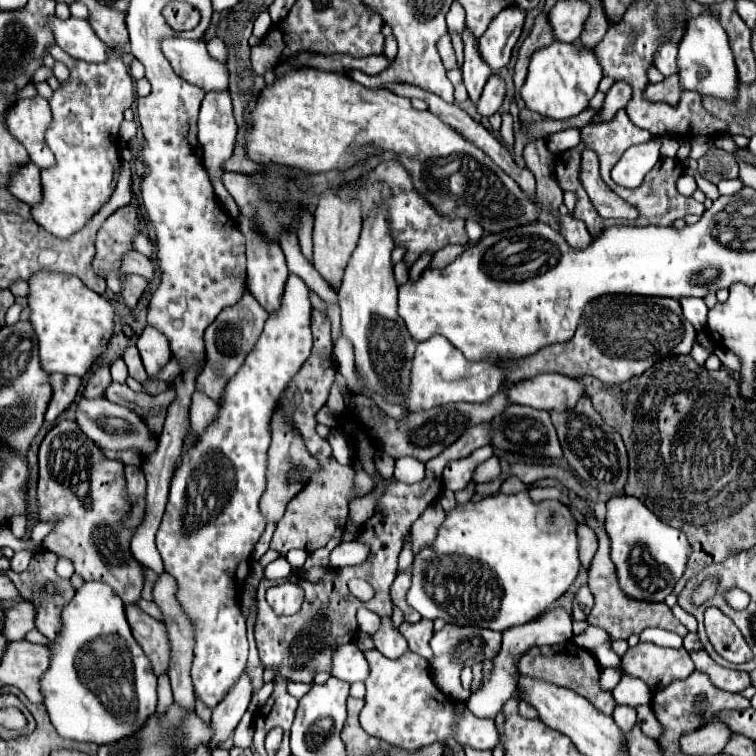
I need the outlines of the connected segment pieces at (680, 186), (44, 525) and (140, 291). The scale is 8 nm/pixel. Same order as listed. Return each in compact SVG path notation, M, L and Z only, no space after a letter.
M681 174L679 180L677 180L677 190L685 196L691 196L695 190L697 190L697 184L695 184L695 178L689 176L689 174Z
M39 522L37 526L33 526L33 530L31 530L31 540L35 540L37 544L41 544L43 542L43 538L49 534L53 530L53 522Z
M129 274L125 276L125 290L123 290L123 298L127 302L129 308L135 308L139 298L147 292L149 288L149 280L143 278L143 276L137 276L137 274Z

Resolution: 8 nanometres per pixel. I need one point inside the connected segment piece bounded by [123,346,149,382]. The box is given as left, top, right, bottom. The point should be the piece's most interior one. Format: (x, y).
(132, 359)

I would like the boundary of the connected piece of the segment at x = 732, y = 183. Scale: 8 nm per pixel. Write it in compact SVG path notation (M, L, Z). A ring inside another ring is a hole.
M721 180L717 184L719 194L735 194L735 192L739 192L741 186L743 186L741 180Z

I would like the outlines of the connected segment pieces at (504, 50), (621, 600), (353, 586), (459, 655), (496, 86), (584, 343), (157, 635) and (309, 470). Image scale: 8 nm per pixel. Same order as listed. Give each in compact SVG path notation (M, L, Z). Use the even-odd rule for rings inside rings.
M505 8L497 20L493 20L487 32L479 38L479 52L483 60L491 66L491 70L499 70L507 66L507 58L511 58L511 50L519 40L525 22L525 8Z
M532 487L528 492L535 502L540 502L545 499L557 499L561 500L563 504L567 504L567 506L577 508L583 514L585 524L591 526L597 532L599 550L597 550L597 554L593 558L593 564L591 564L591 570L589 570L589 590L591 590L591 594L595 598L595 606L593 606L591 614L587 616L587 622L589 624L593 624L593 626L605 626L605 632L609 634L611 640L627 640L631 634L641 634L645 628L651 628L651 626L663 628L663 630L673 630L681 638L685 638L687 628L673 616L671 608L665 602L661 602L661 604L645 604L641 600L629 600L629 596L625 596L625 592L621 592L619 580L617 580L617 572L615 572L615 564L609 558L609 536L605 532L605 526L595 518L593 512L589 512L585 500L571 498L571 496L563 494L563 492L559 492L559 488L556 487Z
M357 578L349 582L349 590L353 592L356 598L363 602L369 601L375 595L373 588L371 588L371 584L367 584L365 580L357 580Z
M445 624L443 630L437 630L431 640L431 650L433 650L433 660L431 660L431 676L437 688L445 692L451 700L467 700L469 690L461 686L459 672L463 666L481 662L485 658L493 658L501 648L501 632L493 630L483 630L483 628L473 628L473 626L455 626L455 624Z
M493 74L489 78L489 82L485 84L483 94L481 94L479 102L477 102L477 112L481 116L489 118L491 114L499 112L499 108L503 104L503 98L505 98L505 82L497 74Z
M599 296L585 306L581 324L571 342L553 344L529 358L517 360L517 368L513 368L513 376L509 376L505 388L545 372L565 374L571 378L597 376L597 380L605 384L623 384L633 376L641 376L641 372L665 356L689 354L695 336L693 324L683 316L681 304L675 298Z
M137 604L125 606L129 626L137 644L143 648L145 656L151 660L151 668L155 676L167 674L169 670L169 640L165 636L165 624L145 614Z
M279 410L273 414L271 422L271 432L273 440L269 446L269 464L267 464L267 488L261 496L261 514L265 516L267 522L277 524L281 516L285 514L285 508L289 500L309 482L309 478L319 470L317 460L305 450L305 444L301 436L293 430L293 426L287 422L287 416Z

